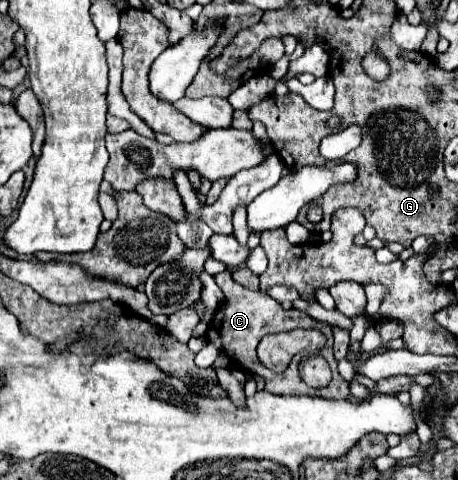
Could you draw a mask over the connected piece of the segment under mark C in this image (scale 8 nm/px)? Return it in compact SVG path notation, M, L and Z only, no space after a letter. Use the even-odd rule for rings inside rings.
M229 270L217 274L217 276L215 276L215 282L217 282L217 286L223 290L223 294L225 294L225 302L219 306L219 310L217 310L217 314L215 314L213 322L211 322L211 326L209 326L209 330L207 330L207 340L209 340L211 344L215 344L223 354L227 354L233 362L237 362L237 368L241 368L241 370L249 370L251 374L257 374L257 376L263 376L263 378L265 378L265 390L269 390L269 392L273 392L273 394L311 394L313 388L309 388L309 386L313 386L315 382L329 382L329 372L331 372L331 368L333 368L333 372L335 372L335 364L337 364L337 362L333 360L333 348L331 348L333 332L331 332L331 326L329 326L327 322L319 322L319 320L311 318L309 314L305 314L305 312L301 312L301 310L297 310L297 308L289 308L289 310L281 308L279 302L273 300L271 296L267 296L265 292L259 292L259 290L253 292L253 290L249 290L249 288L237 284L237 282L231 278L231 272L229 272ZM295 328L315 328L315 330L321 330L321 332L325 334L325 338L327 338L327 346L325 346L325 348L327 348L327 356L325 356L325 358L327 358L329 364L327 364L325 358L321 358L321 356L309 356L309 358L305 358L305 360L301 362L301 366L299 366L299 370L301 370L301 378L303 378L309 386L299 378L297 368L289 368L287 372L275 374L275 372L271 372L269 368L265 368L265 366L259 362L259 358L257 358L257 344L259 344L259 340L261 340L263 336L267 336L267 334L275 334L275 332L295 330Z

